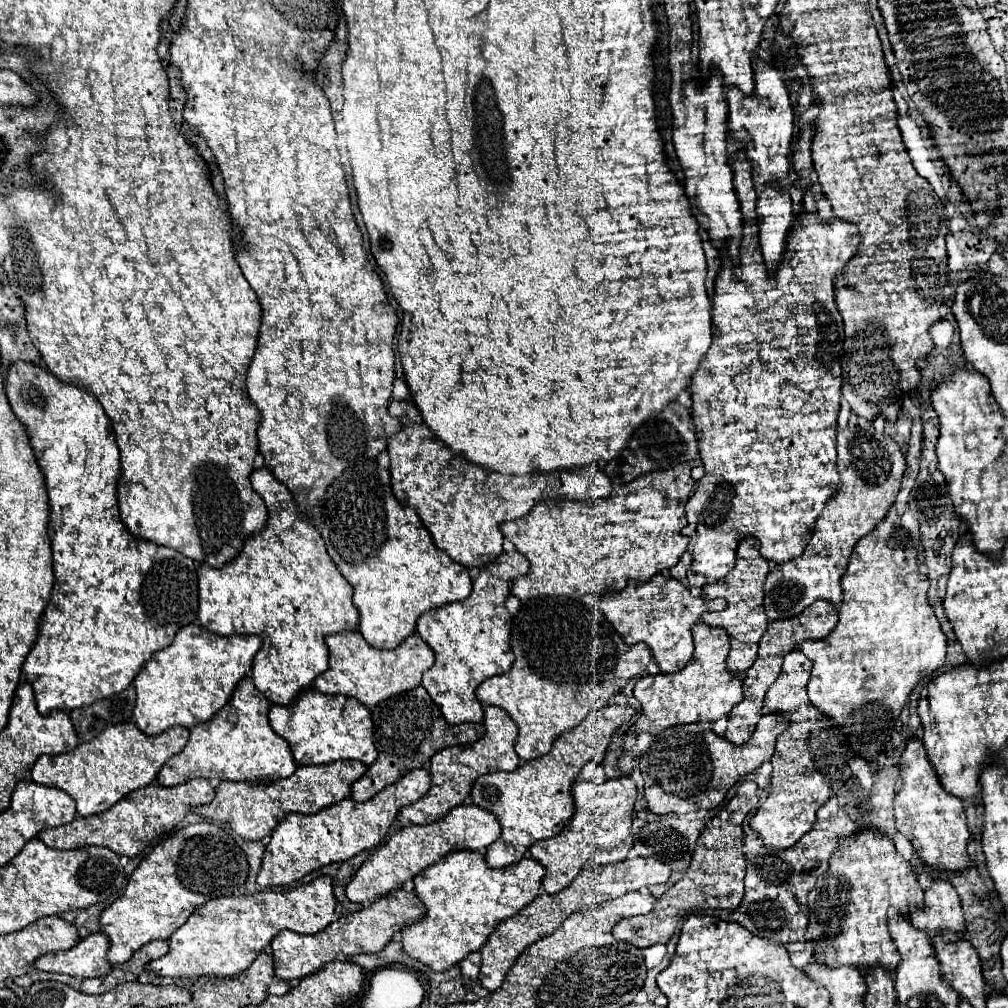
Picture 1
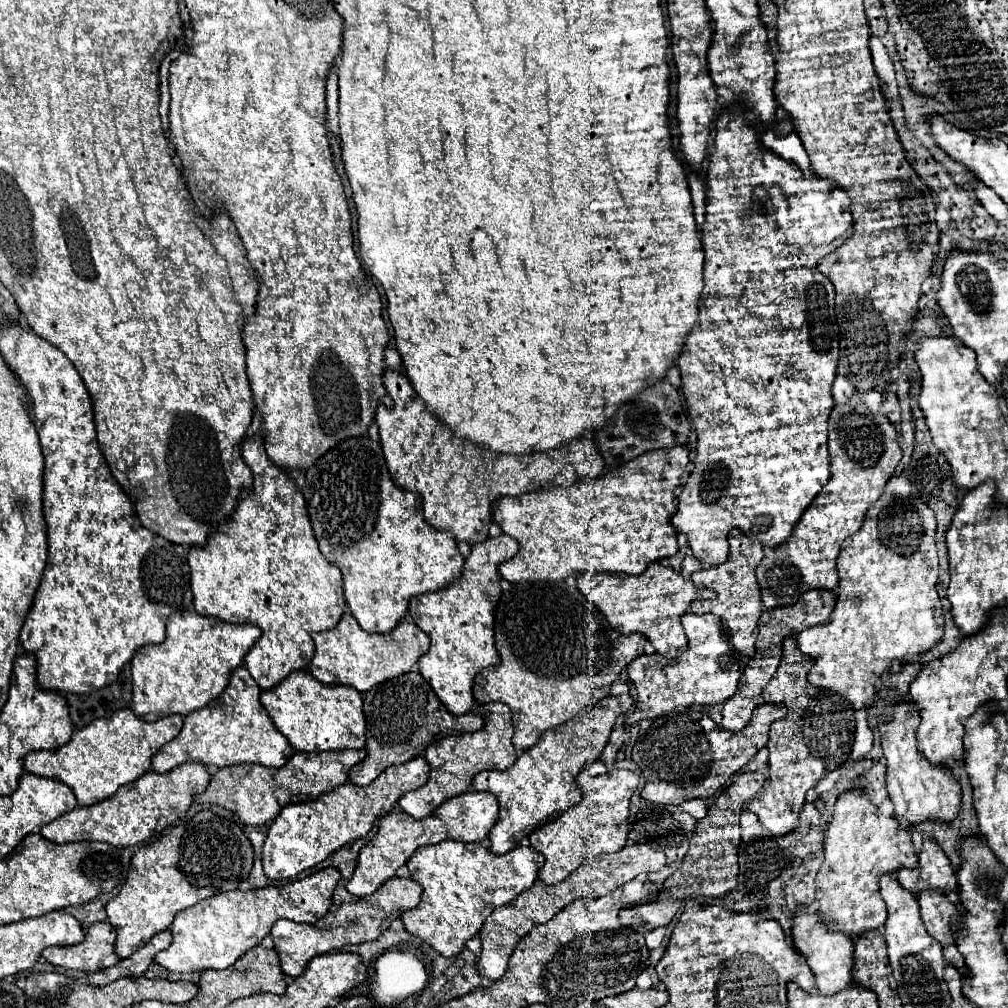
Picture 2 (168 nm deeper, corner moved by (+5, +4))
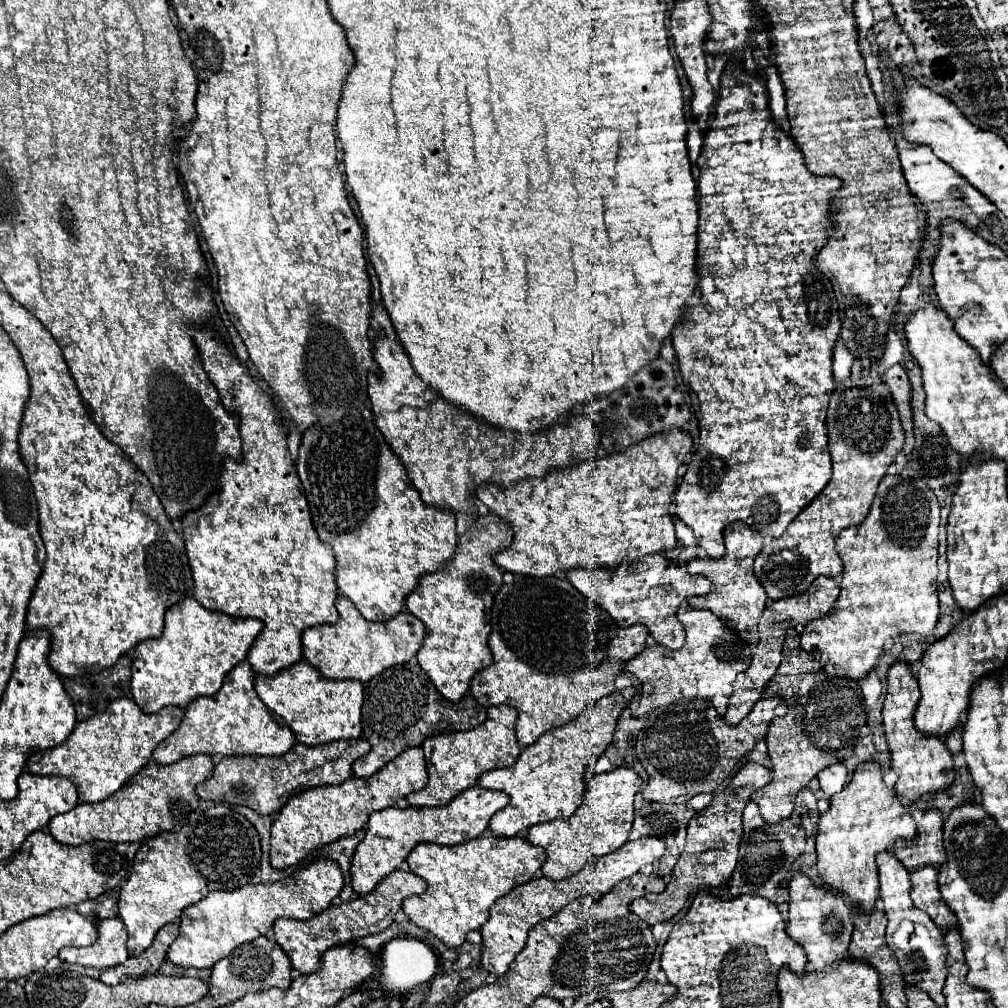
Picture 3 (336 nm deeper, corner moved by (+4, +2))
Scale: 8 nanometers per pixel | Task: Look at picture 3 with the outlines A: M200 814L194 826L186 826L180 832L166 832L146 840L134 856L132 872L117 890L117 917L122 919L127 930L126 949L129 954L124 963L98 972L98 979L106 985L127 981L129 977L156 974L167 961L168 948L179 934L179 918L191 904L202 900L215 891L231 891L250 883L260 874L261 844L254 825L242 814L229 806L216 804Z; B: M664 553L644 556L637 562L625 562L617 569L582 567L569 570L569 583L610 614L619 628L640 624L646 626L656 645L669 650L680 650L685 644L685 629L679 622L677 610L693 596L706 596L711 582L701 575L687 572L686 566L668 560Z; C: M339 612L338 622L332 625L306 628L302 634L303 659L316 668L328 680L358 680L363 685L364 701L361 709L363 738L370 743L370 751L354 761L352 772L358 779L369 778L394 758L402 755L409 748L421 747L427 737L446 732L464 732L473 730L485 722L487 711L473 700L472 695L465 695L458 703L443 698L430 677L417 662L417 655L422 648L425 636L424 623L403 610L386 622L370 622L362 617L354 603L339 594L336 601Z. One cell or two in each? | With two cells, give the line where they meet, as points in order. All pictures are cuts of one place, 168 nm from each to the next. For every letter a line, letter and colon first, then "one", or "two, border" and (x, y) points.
A: two, border (178, 921), (171, 921), (164, 925), (145, 949), (137, 955), (129, 956)
B: one
C: two, border (415, 658), (389, 667), (369, 679), (363, 685)

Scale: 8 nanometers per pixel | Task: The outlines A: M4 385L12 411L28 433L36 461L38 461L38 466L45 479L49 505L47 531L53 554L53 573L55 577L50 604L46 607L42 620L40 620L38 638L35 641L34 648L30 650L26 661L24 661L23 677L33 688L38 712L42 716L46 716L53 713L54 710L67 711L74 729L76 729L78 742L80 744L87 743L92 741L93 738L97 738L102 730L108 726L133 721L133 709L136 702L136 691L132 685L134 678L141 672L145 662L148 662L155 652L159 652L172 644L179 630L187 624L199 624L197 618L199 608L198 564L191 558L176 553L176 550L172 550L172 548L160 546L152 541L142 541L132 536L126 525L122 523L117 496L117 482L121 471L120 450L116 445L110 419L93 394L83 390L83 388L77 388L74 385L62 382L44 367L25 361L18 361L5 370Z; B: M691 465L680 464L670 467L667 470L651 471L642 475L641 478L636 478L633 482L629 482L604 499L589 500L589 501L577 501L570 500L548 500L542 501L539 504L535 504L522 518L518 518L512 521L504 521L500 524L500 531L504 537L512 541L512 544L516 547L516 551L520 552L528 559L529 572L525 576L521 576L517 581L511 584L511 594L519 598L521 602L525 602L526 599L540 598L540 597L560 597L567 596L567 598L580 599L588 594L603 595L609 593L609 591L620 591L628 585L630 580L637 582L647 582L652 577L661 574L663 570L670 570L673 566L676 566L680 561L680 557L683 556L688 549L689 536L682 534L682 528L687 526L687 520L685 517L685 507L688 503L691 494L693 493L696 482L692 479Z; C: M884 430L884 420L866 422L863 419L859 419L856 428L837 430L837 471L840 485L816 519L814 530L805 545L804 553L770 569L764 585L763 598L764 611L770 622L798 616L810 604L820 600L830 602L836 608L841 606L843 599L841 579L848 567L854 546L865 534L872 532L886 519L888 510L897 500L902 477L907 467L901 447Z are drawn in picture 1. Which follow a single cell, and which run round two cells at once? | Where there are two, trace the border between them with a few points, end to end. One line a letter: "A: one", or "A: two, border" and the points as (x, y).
A: two, border (131, 683), (128, 687), (115, 694), (88, 705), (71, 709), (68, 712)
B: one
C: one

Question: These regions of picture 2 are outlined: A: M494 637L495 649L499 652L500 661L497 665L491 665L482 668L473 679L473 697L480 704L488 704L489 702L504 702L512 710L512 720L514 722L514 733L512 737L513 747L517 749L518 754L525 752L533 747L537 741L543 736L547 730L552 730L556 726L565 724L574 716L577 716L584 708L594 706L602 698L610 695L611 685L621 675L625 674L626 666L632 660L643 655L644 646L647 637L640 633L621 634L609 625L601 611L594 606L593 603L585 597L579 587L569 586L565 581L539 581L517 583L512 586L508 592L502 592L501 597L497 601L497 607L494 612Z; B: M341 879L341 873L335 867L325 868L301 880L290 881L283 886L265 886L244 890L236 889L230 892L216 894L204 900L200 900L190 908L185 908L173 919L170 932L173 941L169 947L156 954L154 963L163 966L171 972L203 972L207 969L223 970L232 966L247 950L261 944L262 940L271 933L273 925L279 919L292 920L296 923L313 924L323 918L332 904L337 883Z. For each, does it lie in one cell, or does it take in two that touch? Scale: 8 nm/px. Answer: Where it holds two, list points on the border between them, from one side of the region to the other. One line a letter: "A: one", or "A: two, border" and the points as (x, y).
A: one
B: one

